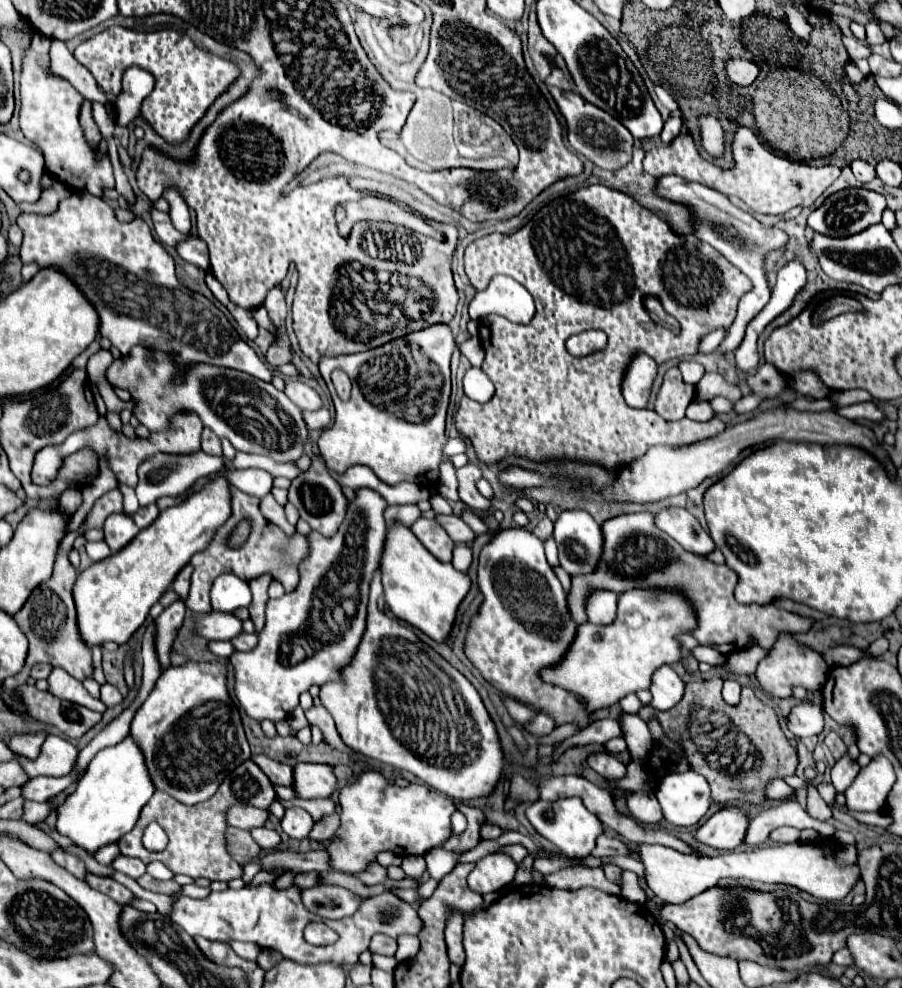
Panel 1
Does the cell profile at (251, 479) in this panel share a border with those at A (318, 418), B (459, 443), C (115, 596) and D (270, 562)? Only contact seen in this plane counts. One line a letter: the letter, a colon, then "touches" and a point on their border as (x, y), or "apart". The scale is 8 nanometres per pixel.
A: apart
B: apart
C: touches (225, 478)
D: touches (244, 492)

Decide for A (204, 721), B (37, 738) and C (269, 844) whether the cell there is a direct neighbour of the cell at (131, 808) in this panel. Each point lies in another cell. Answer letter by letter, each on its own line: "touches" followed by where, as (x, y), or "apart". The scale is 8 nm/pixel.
A: touches (143, 760)
B: apart
C: apart

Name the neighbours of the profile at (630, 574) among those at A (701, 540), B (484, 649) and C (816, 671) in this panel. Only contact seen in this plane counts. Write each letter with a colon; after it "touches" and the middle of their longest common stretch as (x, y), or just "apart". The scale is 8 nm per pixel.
A: touches (674, 538)
B: touches (569, 610)
C: touches (777, 638)

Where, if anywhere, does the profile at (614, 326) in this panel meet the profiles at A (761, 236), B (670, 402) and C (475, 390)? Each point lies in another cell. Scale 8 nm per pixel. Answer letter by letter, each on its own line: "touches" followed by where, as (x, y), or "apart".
A: touches (734, 266)
B: touches (666, 419)
C: touches (492, 384)

